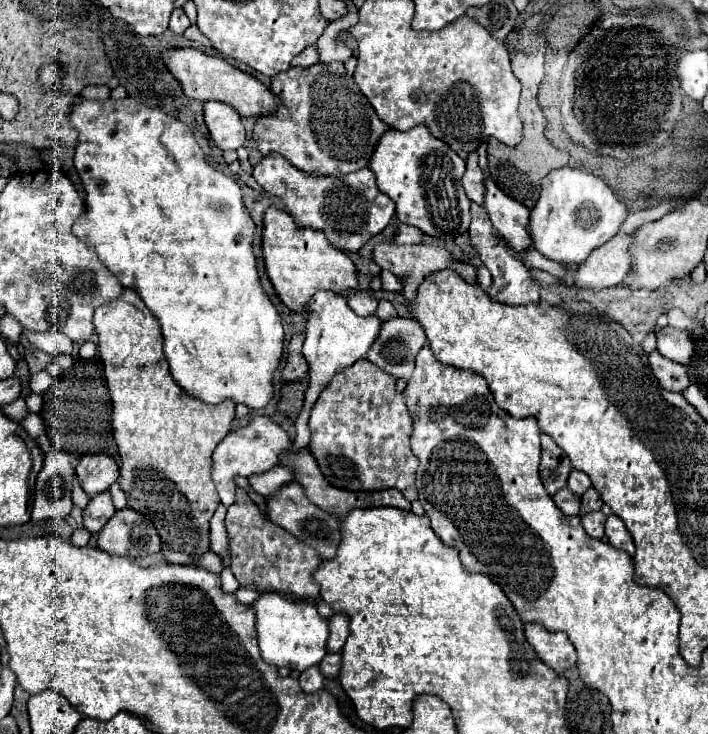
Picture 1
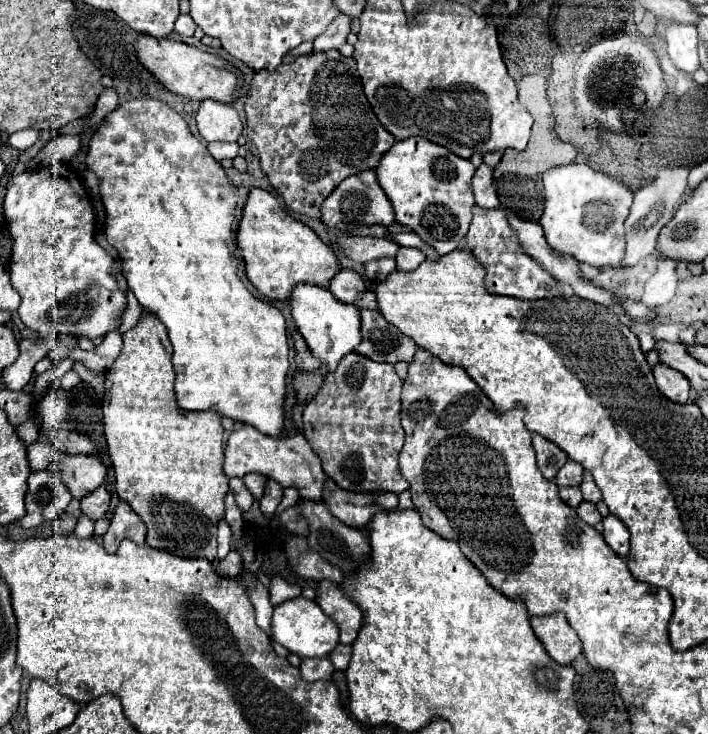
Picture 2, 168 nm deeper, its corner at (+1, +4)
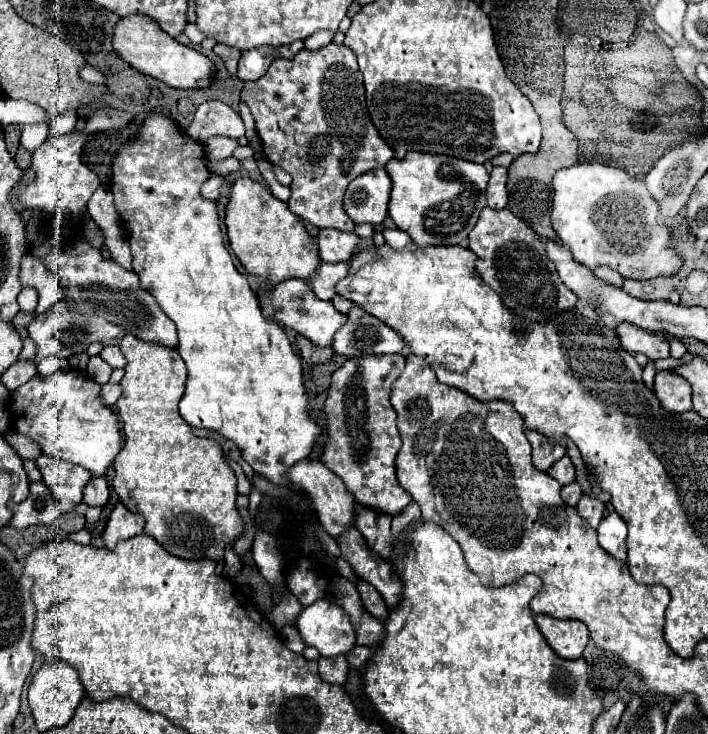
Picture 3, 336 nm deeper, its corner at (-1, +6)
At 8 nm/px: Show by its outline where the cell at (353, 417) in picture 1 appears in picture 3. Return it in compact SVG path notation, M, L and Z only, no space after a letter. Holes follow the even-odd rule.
M401 354L347 358L345 364L333 372L329 394L323 406L327 422L327 442L323 446L321 462L345 482L347 490L355 496L357 504L371 506L391 516L399 514L411 502L411 498L395 478L395 458L401 450L401 434L397 428L397 412L395 408L391 408L391 390L395 380L401 376L403 368L405 358Z

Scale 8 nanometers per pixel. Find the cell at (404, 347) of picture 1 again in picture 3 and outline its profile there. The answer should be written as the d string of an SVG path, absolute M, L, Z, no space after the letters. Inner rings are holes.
M363 308L349 310L347 324L335 334L333 350L347 358L353 356L381 356L381 354L401 354L407 344L401 336L385 326L375 316L369 316Z

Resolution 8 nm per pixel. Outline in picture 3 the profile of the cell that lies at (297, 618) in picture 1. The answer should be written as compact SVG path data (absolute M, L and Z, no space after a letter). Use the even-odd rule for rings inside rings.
M325 598L305 606L299 612L295 626L305 646L317 648L321 656L347 654L355 646L355 632L349 616L341 610L341 606Z

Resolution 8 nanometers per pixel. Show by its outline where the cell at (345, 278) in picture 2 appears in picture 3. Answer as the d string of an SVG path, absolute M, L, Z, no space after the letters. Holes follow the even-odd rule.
M323 262L319 266L317 276L309 280L311 286L313 286L313 292L317 294L317 298L331 300L337 294L335 284L347 276L347 270L349 270L349 266L345 262L339 262L339 264L325 264Z

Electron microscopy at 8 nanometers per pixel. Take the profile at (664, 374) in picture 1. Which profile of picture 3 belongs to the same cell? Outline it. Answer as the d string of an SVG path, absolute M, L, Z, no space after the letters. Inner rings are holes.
M661 370L655 376L653 386L657 398L669 412L685 412L691 410L689 400L689 382L681 380L679 376L673 376L673 370Z

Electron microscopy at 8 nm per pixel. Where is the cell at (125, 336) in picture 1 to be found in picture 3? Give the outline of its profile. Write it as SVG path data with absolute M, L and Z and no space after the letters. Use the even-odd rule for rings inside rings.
M125 334L119 344L123 356L127 358L125 376L119 382L121 396L115 404L115 412L123 426L123 448L117 454L113 490L119 494L121 502L133 512L141 512L145 518L145 534L153 536L169 554L187 560L221 560L223 550L231 544L243 530L243 522L235 508L235 476L229 468L221 444L211 438L197 438L191 426L181 420L177 404L185 388L185 362L181 360L177 348L165 348L163 344L147 344L137 336Z

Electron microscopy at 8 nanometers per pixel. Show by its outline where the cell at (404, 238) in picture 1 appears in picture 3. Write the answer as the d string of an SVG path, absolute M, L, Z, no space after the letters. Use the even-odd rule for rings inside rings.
M327 44L321 50L301 50L295 58L277 58L271 62L269 70L255 82L245 82L241 90L241 100L249 106L257 134L263 144L267 160L291 174L291 198L287 202L289 210L303 220L309 220L317 228L337 228L343 232L353 232L355 222L347 218L343 210L343 192L347 184L373 168L385 166L393 156L393 148L381 140L377 128L373 126L367 106L363 76L357 66L355 54L343 44Z

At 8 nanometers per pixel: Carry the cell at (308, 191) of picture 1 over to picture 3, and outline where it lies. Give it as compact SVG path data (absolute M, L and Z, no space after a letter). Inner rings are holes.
M385 168L371 170L369 174L357 176L345 190L343 206L347 216L355 222L369 222L369 224L381 224L387 216L389 206L389 194L391 194L391 180L385 172Z

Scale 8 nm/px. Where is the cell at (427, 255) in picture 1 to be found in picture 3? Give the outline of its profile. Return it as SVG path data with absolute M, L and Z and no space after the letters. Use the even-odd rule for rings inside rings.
M321 230L317 244L323 262L349 262L353 252L357 252L361 238L355 232L341 230Z

